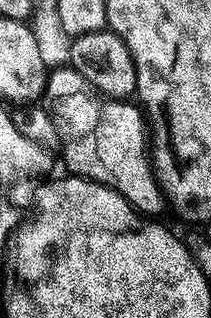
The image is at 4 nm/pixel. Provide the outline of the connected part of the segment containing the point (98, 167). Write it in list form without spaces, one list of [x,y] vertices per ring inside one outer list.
[[[63,64],[57,70],[48,70],[48,80],[44,84],[43,105],[51,114],[60,131],[64,162],[71,173],[78,178],[90,178],[112,190],[117,190],[127,202],[145,216],[160,216],[166,199],[154,173],[153,155],[150,153],[150,126],[146,115],[135,101],[122,98],[107,98],[101,90],[96,90],[90,80],[83,78],[71,65]]]

